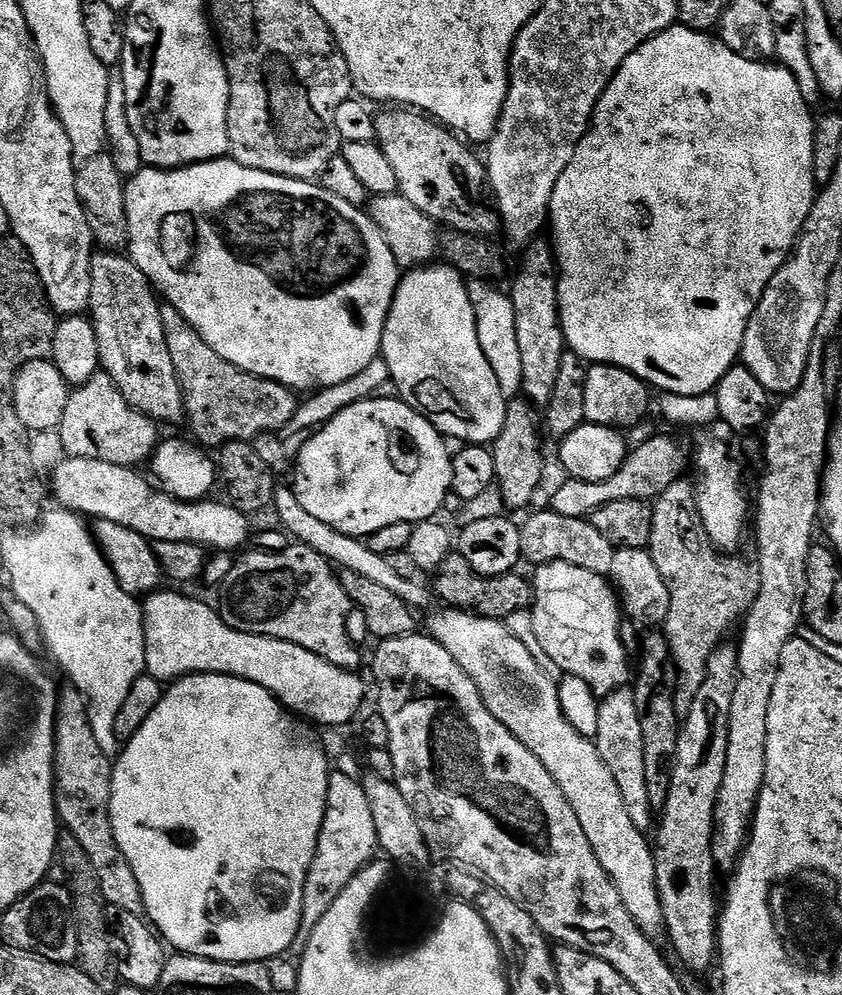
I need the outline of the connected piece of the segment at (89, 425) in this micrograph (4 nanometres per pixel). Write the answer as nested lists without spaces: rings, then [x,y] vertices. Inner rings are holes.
[[[105,372],[93,374],[85,384],[73,387],[68,393],[66,414],[62,414],[59,431],[62,446],[69,457],[102,459],[103,462],[140,466],[152,456],[158,445],[157,421],[142,414],[114,386]]]

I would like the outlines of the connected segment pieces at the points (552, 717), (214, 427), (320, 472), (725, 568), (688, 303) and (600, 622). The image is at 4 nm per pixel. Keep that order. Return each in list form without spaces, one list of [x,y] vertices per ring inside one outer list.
[[[443,610],[437,616],[432,616],[428,620],[427,631],[432,639],[440,643],[462,666],[468,677],[478,688],[478,694],[482,696],[482,702],[486,702],[486,710],[550,770],[550,778],[566,794],[566,802],[574,806],[574,814],[578,814],[578,822],[582,822],[582,830],[586,838],[590,838],[590,846],[606,874],[614,882],[618,894],[622,898],[622,906],[630,910],[630,918],[646,934],[649,940],[656,942],[665,935],[664,919],[662,918],[662,908],[656,890],[656,875],[654,874],[654,860],[652,858],[652,844],[649,837],[630,822],[630,816],[626,814],[626,804],[622,802],[622,793],[618,791],[618,782],[614,782],[614,774],[610,774],[610,766],[602,762],[602,754],[596,749],[595,743],[589,737],[578,734],[570,722],[562,714],[562,708],[558,702],[558,684],[555,679],[548,677],[538,663],[534,660],[534,655],[510,632],[504,622],[499,620],[488,620],[484,616],[473,616],[471,612],[461,612],[459,610]]]
[[[165,303],[160,314],[162,330],[166,334],[166,350],[170,350],[170,362],[174,364],[184,399],[186,425],[196,435],[192,436],[197,445],[216,450],[221,444],[235,440],[251,442],[258,434],[279,433],[286,422],[294,418],[298,396],[293,389],[250,374],[214,354],[214,350],[206,346],[202,334],[198,334],[198,330],[194,330],[172,304]]]
[[[369,398],[346,406],[346,410],[342,410],[338,414],[334,414],[334,418],[330,418],[330,422],[326,422],[321,428],[315,429],[307,437],[308,440],[300,448],[300,453],[294,456],[294,472],[296,468],[296,484],[294,483],[294,491],[298,502],[302,502],[302,507],[314,518],[318,518],[318,522],[326,522],[326,526],[330,526],[334,530],[338,530],[347,536],[355,536],[357,538],[366,538],[370,534],[374,534],[374,530],[383,530],[385,526],[394,526],[394,522],[406,522],[410,525],[417,525],[421,520],[430,520],[437,515],[436,511],[444,504],[444,499],[449,499],[452,490],[452,458],[453,453],[448,452],[445,437],[441,436],[440,431],[428,421],[420,412],[416,412],[410,405],[404,403],[399,398],[393,400],[380,400],[381,398]]]
[[[681,478],[678,482],[674,482],[674,486],[670,486],[670,490],[666,490],[660,496],[656,497],[652,504],[652,517],[654,518],[654,526],[652,527],[652,533],[650,534],[648,548],[654,558],[654,566],[658,568],[658,574],[661,575],[661,580],[666,584],[666,589],[669,591],[669,614],[662,623],[662,631],[665,638],[668,639],[668,645],[670,646],[672,657],[674,658],[674,666],[676,667],[676,713],[682,718],[690,710],[690,702],[694,702],[694,694],[698,694],[698,686],[702,686],[702,682],[706,678],[706,662],[710,662],[710,654],[712,654],[716,647],[722,643],[725,637],[727,637],[724,635],[726,635],[735,624],[737,627],[737,625],[743,621],[744,617],[748,615],[748,611],[754,606],[754,598],[758,598],[760,582],[757,573],[754,571],[753,565],[751,568],[746,561],[739,560],[738,557],[732,556],[736,554],[725,554],[712,543],[712,540],[706,534],[704,523],[700,517],[698,502],[696,501],[696,489],[689,481],[687,484],[687,479]]]
[[[673,26],[660,32],[657,36],[652,36],[642,46],[638,46],[622,62],[622,66],[614,74],[614,78],[606,86],[606,90],[600,96],[599,102],[592,115],[592,122],[581,140],[580,145],[574,150],[574,158],[570,158],[570,166],[562,170],[562,178],[558,178],[558,186],[554,186],[552,201],[548,207],[550,213],[550,232],[552,228],[551,243],[556,249],[556,266],[560,281],[558,282],[558,302],[560,303],[560,321],[564,331],[564,343],[571,351],[577,352],[581,358],[589,365],[612,364],[622,370],[632,372],[640,380],[643,380],[653,389],[658,388],[661,393],[673,392],[678,395],[702,395],[712,392],[716,384],[730,370],[733,364],[740,360],[740,347],[746,334],[746,326],[766,290],[766,286],[778,274],[778,270],[792,255],[792,249],[796,247],[797,240],[800,239],[800,231],[810,214],[810,210],[816,201],[818,185],[814,178],[814,134],[816,133],[816,121],[814,112],[808,106],[806,99],[802,98],[802,93],[798,88],[798,82],[794,74],[786,67],[776,62],[761,62],[756,58],[749,58],[743,52],[730,50],[724,41],[715,35],[707,32],[699,32],[693,28],[683,26]]]
[[[570,562],[541,564],[535,572],[530,611],[534,637],[547,657],[557,663],[561,673],[582,678],[597,698],[625,687],[630,680],[629,653],[619,636],[622,609],[613,585],[598,573],[570,566]]]

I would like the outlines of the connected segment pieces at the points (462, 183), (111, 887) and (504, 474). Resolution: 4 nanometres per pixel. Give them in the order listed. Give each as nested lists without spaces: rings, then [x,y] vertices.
[[[396,110],[376,116],[376,139],[394,170],[399,195],[406,197],[422,214],[426,214],[437,225],[487,237],[501,227],[500,214],[496,211],[494,197],[488,183],[485,161],[471,152],[469,145],[459,135],[453,134],[443,124],[416,110]]]
[[[64,686],[56,697],[56,749],[54,750],[54,778],[56,790],[56,814],[59,823],[78,840],[90,858],[92,875],[101,888],[108,906],[127,910],[135,916],[144,916],[144,899],[126,862],[126,854],[118,846],[110,822],[110,798],[112,797],[113,761],[98,746],[94,730],[90,730],[90,714],[84,695],[77,688]]]
[[[512,398],[508,400],[508,409],[506,410],[506,422],[502,422],[502,434],[498,434],[498,438],[491,444],[490,451],[492,453],[492,457],[494,458],[494,470],[496,471],[496,482],[495,487],[500,489],[500,493],[502,494],[502,498],[504,499],[504,507],[505,509],[512,510],[512,508],[524,508],[528,503],[531,502],[532,499],[536,496],[536,491],[540,488],[540,483],[544,480],[544,448],[540,445],[540,428],[542,432],[542,424],[536,421],[536,415],[538,415],[537,409],[533,407],[529,401],[523,398]]]

